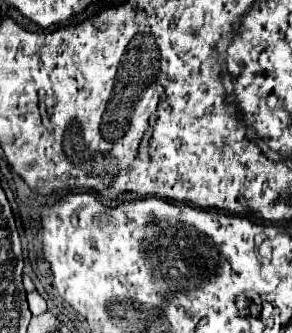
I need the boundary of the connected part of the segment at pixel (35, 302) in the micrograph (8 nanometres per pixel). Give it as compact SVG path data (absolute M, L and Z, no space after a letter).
M37 291L29 293L29 295L27 295L27 301L29 301L29 309L31 309L31 313L33 313L33 315L41 315L41 313L45 313L45 311L47 311L45 299L43 299Z

